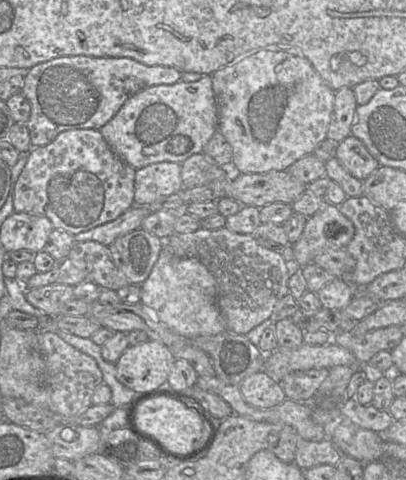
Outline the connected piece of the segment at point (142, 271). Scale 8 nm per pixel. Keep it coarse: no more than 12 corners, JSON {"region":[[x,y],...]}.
{"region":[[138,228],[108,247],[129,284],[149,276],[164,245]]}

